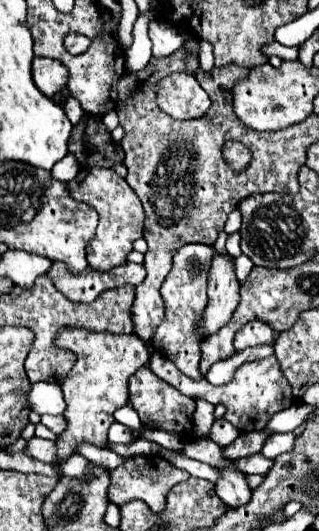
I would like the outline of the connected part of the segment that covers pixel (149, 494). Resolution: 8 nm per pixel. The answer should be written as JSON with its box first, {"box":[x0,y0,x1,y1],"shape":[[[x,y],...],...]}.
{"box":[109,456,189,514],"shape":[[[133,456],[133,458],[127,458],[125,464],[121,464],[119,468],[111,470],[109,500],[117,506],[123,506],[131,500],[143,500],[153,514],[159,514],[165,508],[165,498],[167,498],[169,490],[187,478],[189,478],[187,472],[177,470],[161,456]]]}

